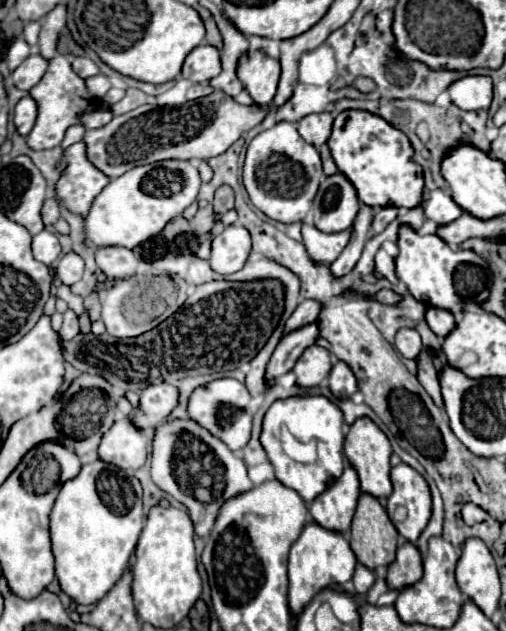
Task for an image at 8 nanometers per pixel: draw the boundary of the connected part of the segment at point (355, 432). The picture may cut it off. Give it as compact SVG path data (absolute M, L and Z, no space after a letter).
M368 417L358 419L344 441L344 455L350 461L350 465L356 469L358 477L360 477L360 489L372 497L388 497L392 493L392 483L390 483L390 441L388 437L382 433L382 429L378 429Z

